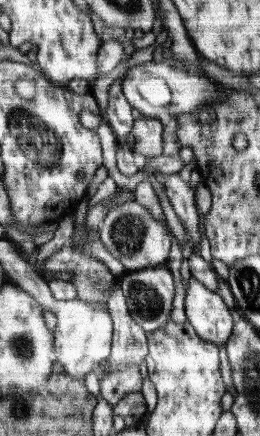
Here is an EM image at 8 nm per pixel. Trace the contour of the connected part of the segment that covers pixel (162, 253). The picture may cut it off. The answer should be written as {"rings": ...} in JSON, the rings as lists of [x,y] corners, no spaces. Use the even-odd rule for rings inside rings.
{"rings":[[[126,201],[114,207],[102,221],[98,229],[102,244],[120,260],[128,271],[142,270],[142,268],[158,267],[167,264],[172,244],[172,236],[167,224],[156,220],[152,212],[136,201]]]}

